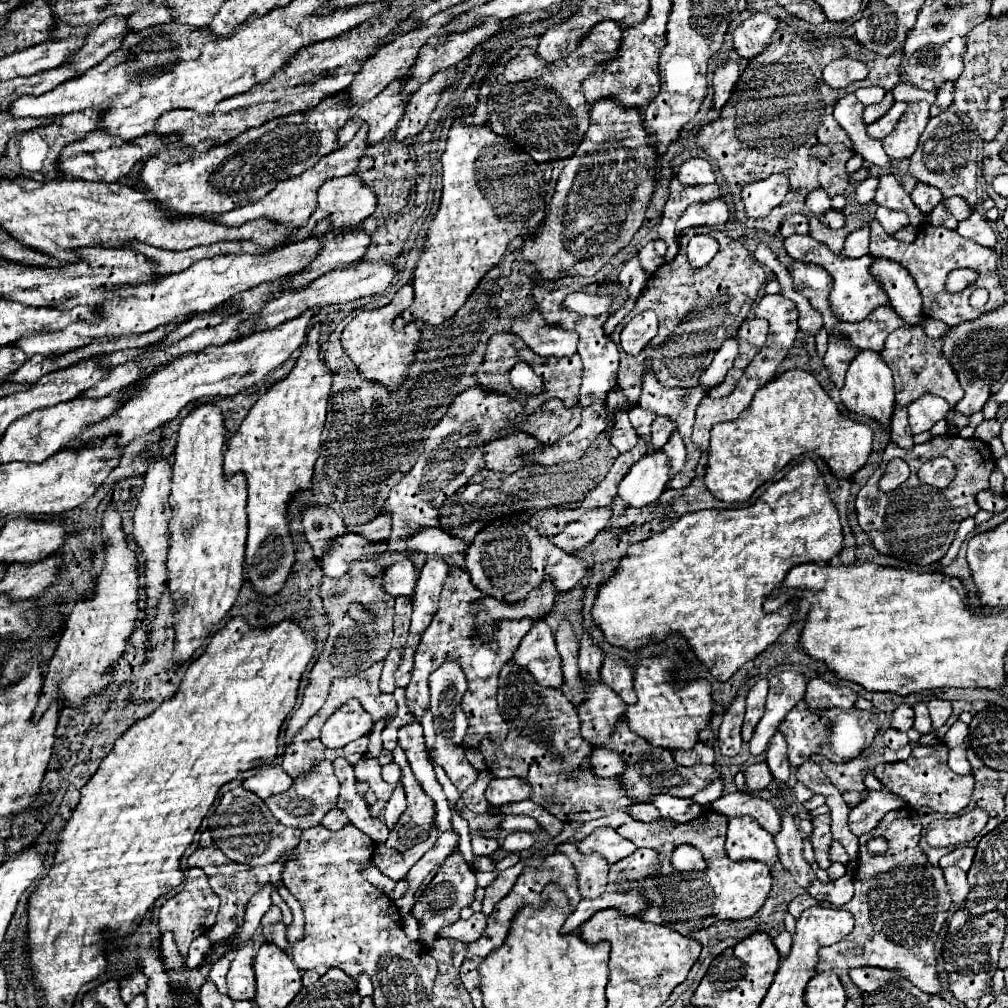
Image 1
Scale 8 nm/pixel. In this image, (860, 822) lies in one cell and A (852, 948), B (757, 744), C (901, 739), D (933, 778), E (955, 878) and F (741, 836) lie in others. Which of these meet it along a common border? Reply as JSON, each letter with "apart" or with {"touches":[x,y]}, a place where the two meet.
{"A":{"touches":[882,818]},"B":"apart","C":"apart","D":{"touches":[898,794]},"E":"apart","F":"apart"}

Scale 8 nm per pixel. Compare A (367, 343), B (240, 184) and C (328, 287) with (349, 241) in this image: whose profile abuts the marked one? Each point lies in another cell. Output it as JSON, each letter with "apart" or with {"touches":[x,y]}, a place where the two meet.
{"A":"apart","B":"apart","C":{"touches":[314,279]}}

